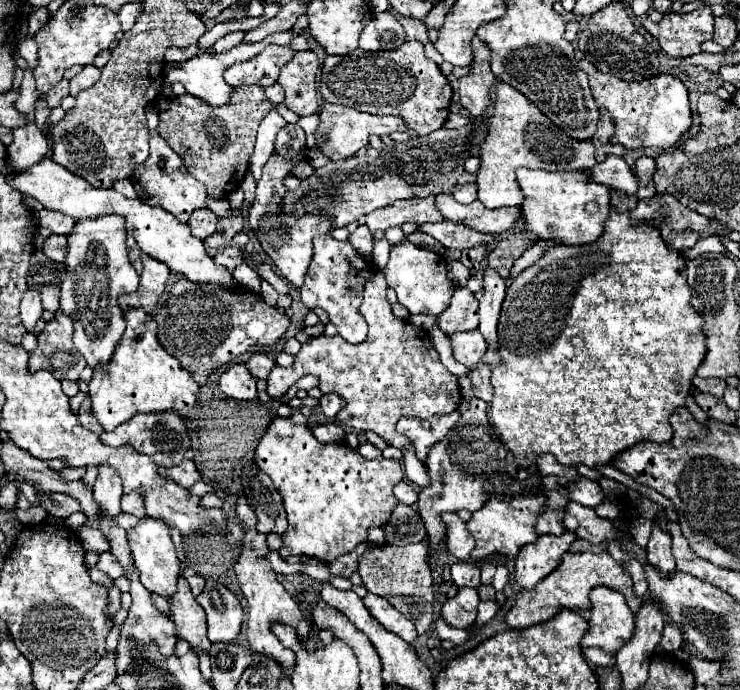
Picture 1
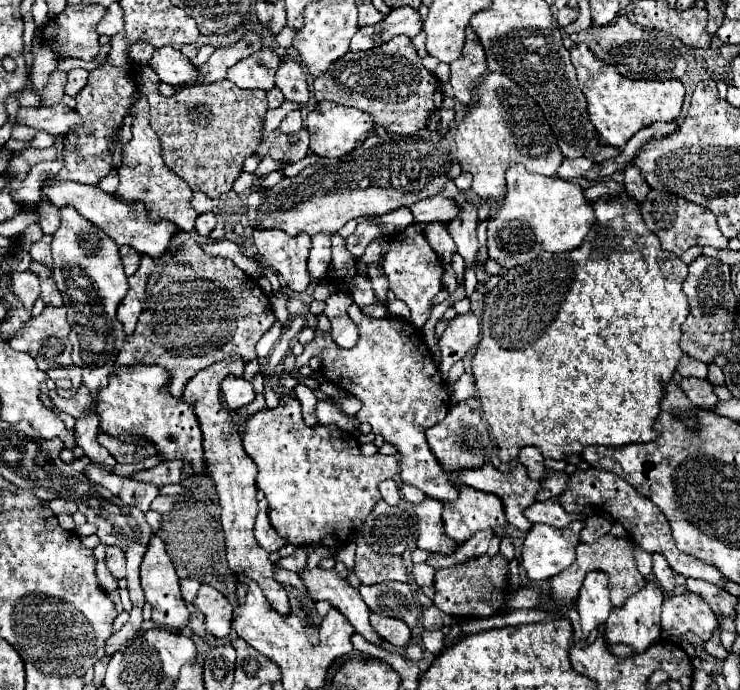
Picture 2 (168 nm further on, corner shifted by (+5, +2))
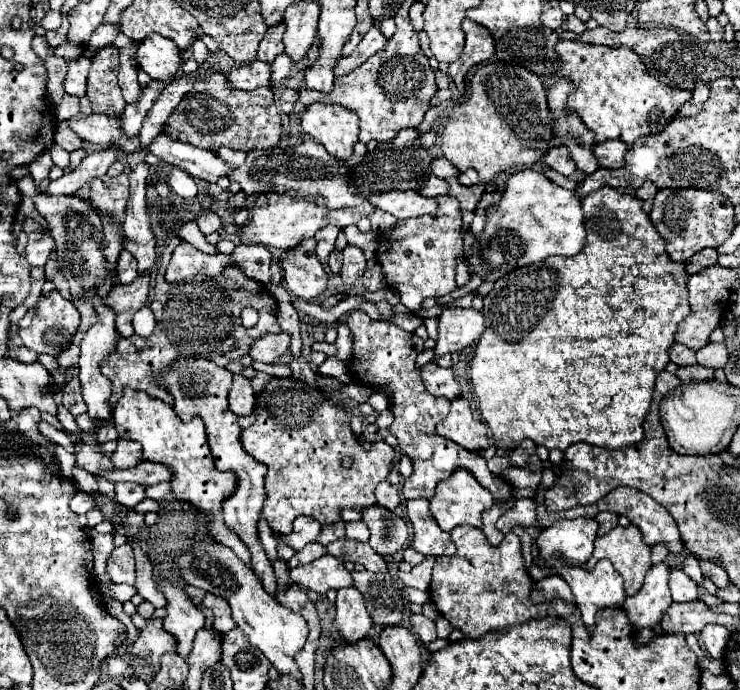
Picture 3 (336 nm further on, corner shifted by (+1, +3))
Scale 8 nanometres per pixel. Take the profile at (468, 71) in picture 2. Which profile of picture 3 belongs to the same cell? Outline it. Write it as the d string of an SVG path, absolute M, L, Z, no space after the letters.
M465 19L463 31L465 31L465 49L463 49L461 57L455 63L451 63L449 69L447 69L447 75L455 81L461 95L467 93L465 75L469 73L469 69L473 65L483 63L483 61L491 61L493 55L495 55L491 33L485 27L473 23L471 19Z

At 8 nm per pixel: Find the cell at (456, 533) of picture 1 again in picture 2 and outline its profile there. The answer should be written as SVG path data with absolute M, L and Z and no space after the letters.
M423 500L419 504L413 504L413 510L419 520L417 548L437 554L453 554L455 542L443 532L443 520L441 520L443 504L437 500Z

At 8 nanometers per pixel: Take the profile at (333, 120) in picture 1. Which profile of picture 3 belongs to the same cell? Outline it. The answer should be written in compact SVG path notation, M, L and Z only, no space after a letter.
M313 103L307 107L307 111L301 117L301 127L303 131L319 141L327 153L331 153L337 159L349 159L353 155L353 145L359 141L359 117L355 115L355 111L345 109L337 103Z

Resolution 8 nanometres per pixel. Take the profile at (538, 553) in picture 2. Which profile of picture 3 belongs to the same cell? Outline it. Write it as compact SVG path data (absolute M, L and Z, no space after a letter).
M559 519L543 529L535 541L539 561L547 563L549 559L561 559L571 565L583 565L591 557L595 537L597 523L593 519Z

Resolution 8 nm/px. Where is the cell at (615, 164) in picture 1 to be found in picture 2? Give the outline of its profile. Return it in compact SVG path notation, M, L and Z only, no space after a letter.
M565 158L563 164L559 166L557 176L563 180L573 180L573 178L583 176L591 166L593 166L593 160L589 160L589 158L573 158L573 160Z

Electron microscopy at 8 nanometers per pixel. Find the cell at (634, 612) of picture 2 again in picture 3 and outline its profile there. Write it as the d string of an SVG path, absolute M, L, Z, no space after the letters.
M665 563L653 565L647 571L645 583L639 589L639 593L623 601L623 609L627 613L627 619L631 621L633 631L645 627L653 629L661 623L667 607L673 603L667 579L669 579L669 567Z

